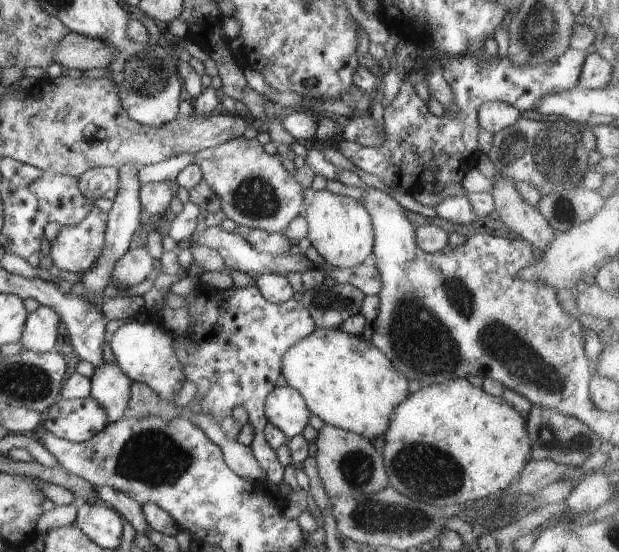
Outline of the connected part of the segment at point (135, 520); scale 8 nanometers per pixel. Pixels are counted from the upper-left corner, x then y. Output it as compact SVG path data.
M96 487L95 490L102 501L108 502L112 508L116 508L128 520L128 523L135 529L136 533L147 536L147 521L142 513L141 505L136 500L111 487Z

